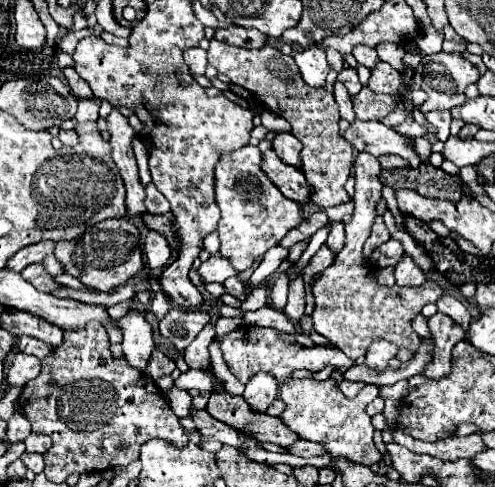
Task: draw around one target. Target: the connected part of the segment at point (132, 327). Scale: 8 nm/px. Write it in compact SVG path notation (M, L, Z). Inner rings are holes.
M129 311L121 319L121 333L123 333L123 353L129 365L137 367L139 371L145 371L151 351L155 349L153 345L153 331L151 325L147 323L143 313L133 313Z

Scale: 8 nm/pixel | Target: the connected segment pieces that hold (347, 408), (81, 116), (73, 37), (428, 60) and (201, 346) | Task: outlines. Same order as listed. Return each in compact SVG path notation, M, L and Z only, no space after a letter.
M289 379L279 389L279 399L285 403L285 411L279 415L279 419L289 427L289 431L297 433L299 439L321 443L331 457L345 457L353 463L371 467L381 461L381 455L373 443L375 427L371 425L371 417L365 413L365 407L377 395L379 387L375 385L365 385L357 397L347 399L341 389L335 387L333 379Z
M79 99L75 121L87 123L87 121L97 121L97 119L99 119L99 103L95 99Z
M83 29L83 31L65 33L65 35L61 37L61 41L59 41L59 49L61 49L61 51L65 51L65 53L69 53L69 55L73 55L75 45L85 37L85 33L89 33L89 31L87 31L87 29Z
M435 53L435 55L423 55L419 67L413 73L413 85L423 89L429 99L421 105L421 111L433 111L433 109L453 109L457 105L463 105L465 95L463 89L469 83L477 83L479 79L479 69L475 65L471 65L469 61L463 59L461 53Z
M211 311L211 321L209 325L205 325L205 329L197 335L197 341L193 341L185 353L183 359L191 369L211 369L211 361L209 361L209 351L207 351L207 335L215 335L215 323L219 319L217 311Z

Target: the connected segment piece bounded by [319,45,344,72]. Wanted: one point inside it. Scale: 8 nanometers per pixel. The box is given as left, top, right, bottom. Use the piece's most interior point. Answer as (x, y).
(335, 60)

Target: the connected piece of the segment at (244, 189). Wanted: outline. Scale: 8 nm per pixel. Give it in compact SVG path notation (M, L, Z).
M243 147L231 153L221 153L215 165L215 203L221 209L217 233L221 239L221 255L231 261L237 271L249 269L257 257L277 245L289 229L297 227L301 219L299 203L289 201L269 181L261 169L261 151L257 147Z

